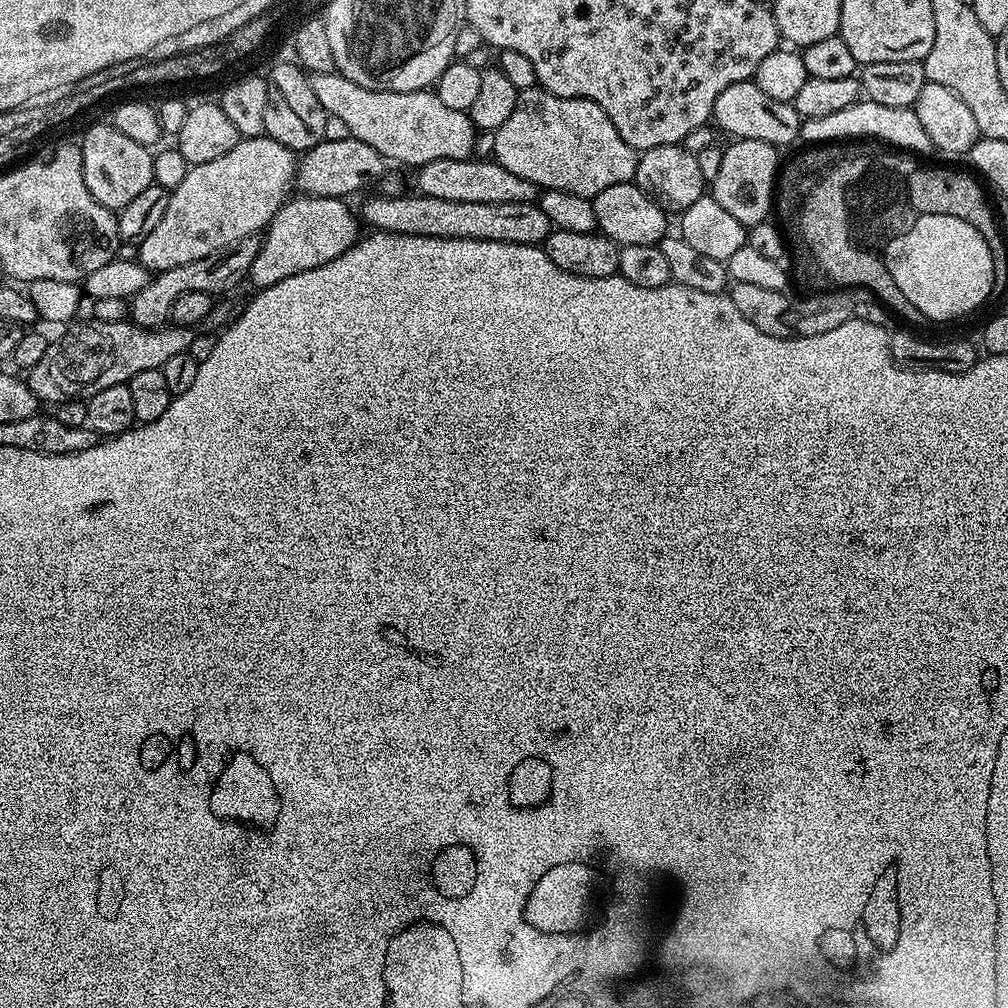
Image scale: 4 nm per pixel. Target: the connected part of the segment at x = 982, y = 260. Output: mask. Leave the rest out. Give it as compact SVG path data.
M932 216L932 220L920 220L908 236L900 236L896 244L892 244L892 252L888 252L888 260L892 260L892 276L900 280L900 288L928 312L928 322L938 320L956 320L967 312L972 312L988 295L994 291L994 266L990 264L990 253L982 234L972 232L968 224L960 224L960 220L944 220L944 216Z

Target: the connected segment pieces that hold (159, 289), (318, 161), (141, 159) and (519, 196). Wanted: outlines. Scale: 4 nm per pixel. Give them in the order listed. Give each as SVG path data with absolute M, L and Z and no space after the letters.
M259 235L238 238L238 242L230 242L230 246L222 246L222 250L214 250L214 254L206 254L206 258L198 258L194 262L185 262L182 266L174 266L174 270L155 273L148 285L130 301L130 320L140 328L159 328L171 317L174 298L187 294L189 290L208 292L213 298L219 292L228 292L240 283L248 280L248 271L258 258L261 237Z
M324 140L318 146L314 146L310 151L303 153L298 164L298 188L301 193L310 196L339 196L348 198L351 192L356 192L359 188L364 188L367 184L375 185L380 177L385 175L386 161L374 146L366 146L366 142L361 140L328 141Z
M110 122L92 124L85 134L84 140L79 141L82 154L82 174L86 178L86 186L102 206L113 210L124 208L146 186L154 183L152 178L153 153L145 145L126 138L122 130L115 128Z
M469 158L434 159L417 169L417 191L421 194L454 202L486 202L487 204L531 204L537 199L538 189L534 182L518 178L506 166L497 164L495 159L476 160Z

